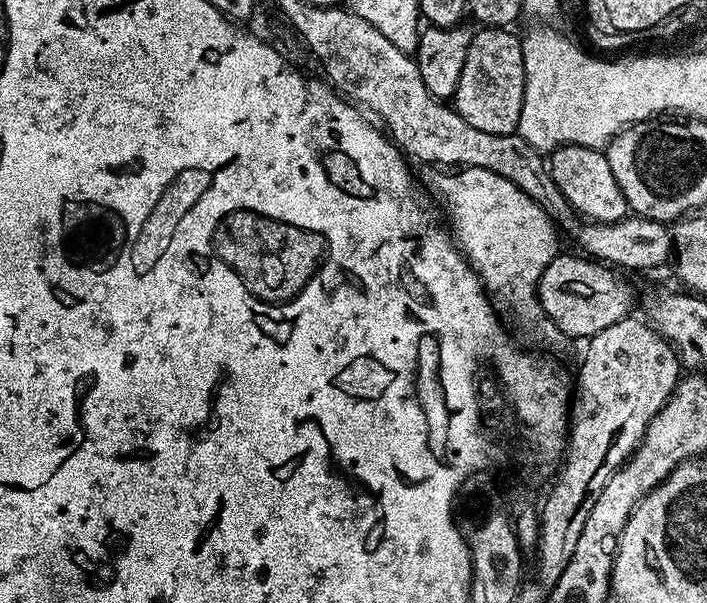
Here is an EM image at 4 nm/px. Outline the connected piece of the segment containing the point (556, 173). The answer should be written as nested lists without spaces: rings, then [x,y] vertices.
[[[566,144],[551,151],[549,172],[567,202],[579,214],[595,223],[617,222],[627,217],[629,206],[610,169],[607,155],[601,150]]]

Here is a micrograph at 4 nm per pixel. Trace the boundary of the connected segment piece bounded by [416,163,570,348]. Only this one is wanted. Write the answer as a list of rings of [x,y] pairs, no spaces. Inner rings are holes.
[[[421,163],[417,168],[419,169],[416,170],[417,181],[436,190],[444,200],[452,222],[450,228],[453,239],[480,277],[485,289],[491,294],[490,298],[497,309],[502,312],[503,310],[512,312],[513,320],[528,341],[543,343],[550,348],[569,345],[569,338],[543,310],[537,293],[537,283],[544,270],[560,252],[556,224],[544,209],[512,181],[484,168],[461,167],[453,172],[445,172],[434,163]]]

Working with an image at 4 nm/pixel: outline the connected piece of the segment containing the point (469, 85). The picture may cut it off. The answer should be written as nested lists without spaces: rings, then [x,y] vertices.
[[[481,27],[472,37],[454,97],[457,114],[486,134],[513,135],[519,126],[524,90],[521,37],[508,28]]]

